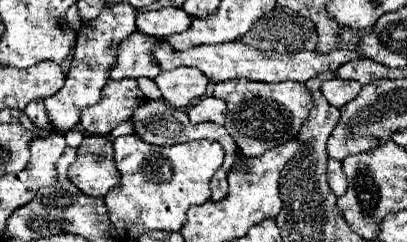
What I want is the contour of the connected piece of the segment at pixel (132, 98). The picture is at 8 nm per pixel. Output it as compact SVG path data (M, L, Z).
M109 80L101 92L101 100L81 112L81 128L87 134L107 136L117 124L129 120L133 108L145 100L137 80Z

